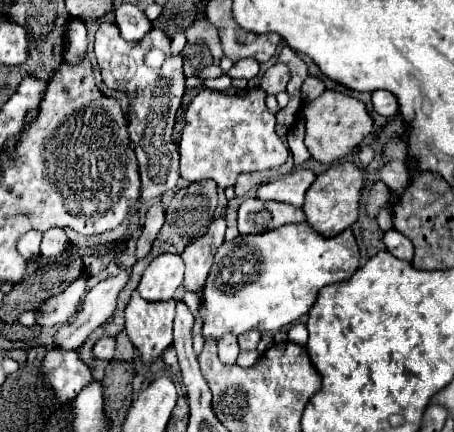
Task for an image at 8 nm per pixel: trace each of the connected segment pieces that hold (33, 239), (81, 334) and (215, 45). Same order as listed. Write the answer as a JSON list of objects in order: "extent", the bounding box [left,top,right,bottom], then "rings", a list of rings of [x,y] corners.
[{"extent":[17,230,42,261],"rings":[[[30,230],[18,240],[17,249],[27,261],[31,261],[41,255],[40,244],[42,237],[42,232]]]},{"extent":[54,268,130,350],"rings":[[[130,268],[122,270],[116,278],[98,282],[86,294],[76,320],[58,330],[58,334],[54,336],[54,344],[58,344],[60,348],[64,346],[66,350],[82,346],[86,338],[94,332],[94,328],[104,324],[114,314],[116,298],[124,290],[128,278],[130,278]]]},{"extent":[186,18,222,58],"rings":[[[200,18],[196,20],[188,30],[186,30],[186,40],[190,44],[204,44],[214,58],[222,58],[222,48],[220,48],[220,38],[216,28],[206,20]]]}]

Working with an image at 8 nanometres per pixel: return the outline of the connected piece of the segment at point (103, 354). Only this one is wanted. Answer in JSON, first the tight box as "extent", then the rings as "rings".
{"extent":[94,336,116,360],"rings":[[[108,336],[108,338],[100,338],[94,346],[94,356],[96,358],[102,358],[102,360],[112,360],[114,356],[114,348],[116,348],[116,338]]]}

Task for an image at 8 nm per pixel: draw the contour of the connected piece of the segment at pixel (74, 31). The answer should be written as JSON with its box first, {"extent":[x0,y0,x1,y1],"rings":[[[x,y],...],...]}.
{"extent":[64,18,88,66],"rings":[[[78,18],[68,20],[68,38],[64,42],[64,60],[70,66],[78,66],[88,54],[88,32]]]}

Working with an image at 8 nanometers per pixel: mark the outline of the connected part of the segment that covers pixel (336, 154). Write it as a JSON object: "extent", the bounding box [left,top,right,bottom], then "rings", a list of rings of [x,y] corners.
{"extent":[302,90,374,164],"rings":[[[326,90],[320,98],[308,102],[302,108],[302,114],[306,118],[306,146],[312,158],[324,164],[332,164],[350,154],[372,132],[374,126],[364,102],[336,90]]]}

